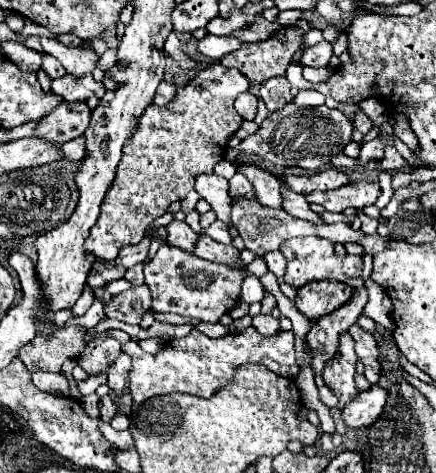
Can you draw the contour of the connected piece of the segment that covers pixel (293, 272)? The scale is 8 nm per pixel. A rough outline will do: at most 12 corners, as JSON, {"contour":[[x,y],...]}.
{"contour":[[294,237],[280,247],[284,281],[346,281],[362,275],[362,257],[340,259],[320,237]]}

